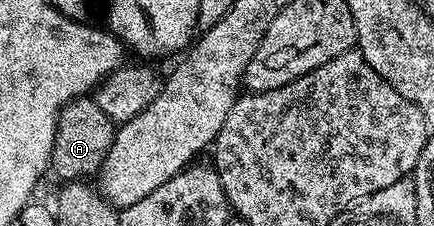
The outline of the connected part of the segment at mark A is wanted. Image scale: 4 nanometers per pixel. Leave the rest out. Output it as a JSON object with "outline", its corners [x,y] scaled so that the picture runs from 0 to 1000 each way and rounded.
{"outline":[[[219,438],[164,442],[136,509],[115,757],[129,761],[145,805],[182,805],[194,788],[217,783],[260,646],[267,562],[265,535],[251,522],[251,504],[242,504],[242,487],[233,487],[233,469],[224,469]]]}

